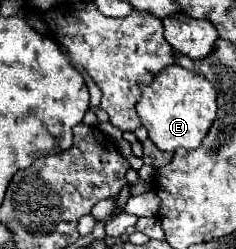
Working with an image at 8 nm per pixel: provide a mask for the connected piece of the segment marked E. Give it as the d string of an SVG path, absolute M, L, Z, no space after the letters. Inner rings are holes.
M177 64L163 68L153 82L139 84L141 98L137 100L137 114L143 126L149 132L153 144L161 150L175 150L175 148L191 148L195 150L207 128L211 128L211 120L217 116L217 96L211 82L195 72L181 68Z

